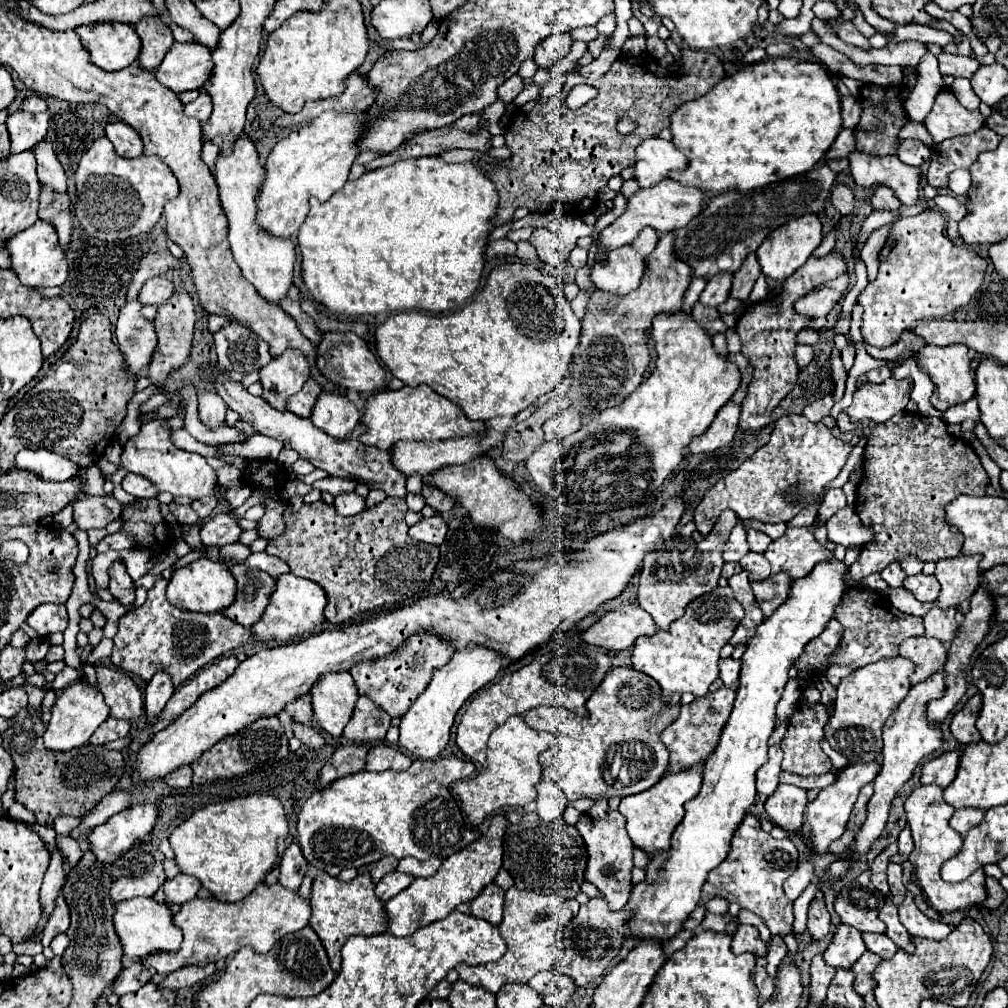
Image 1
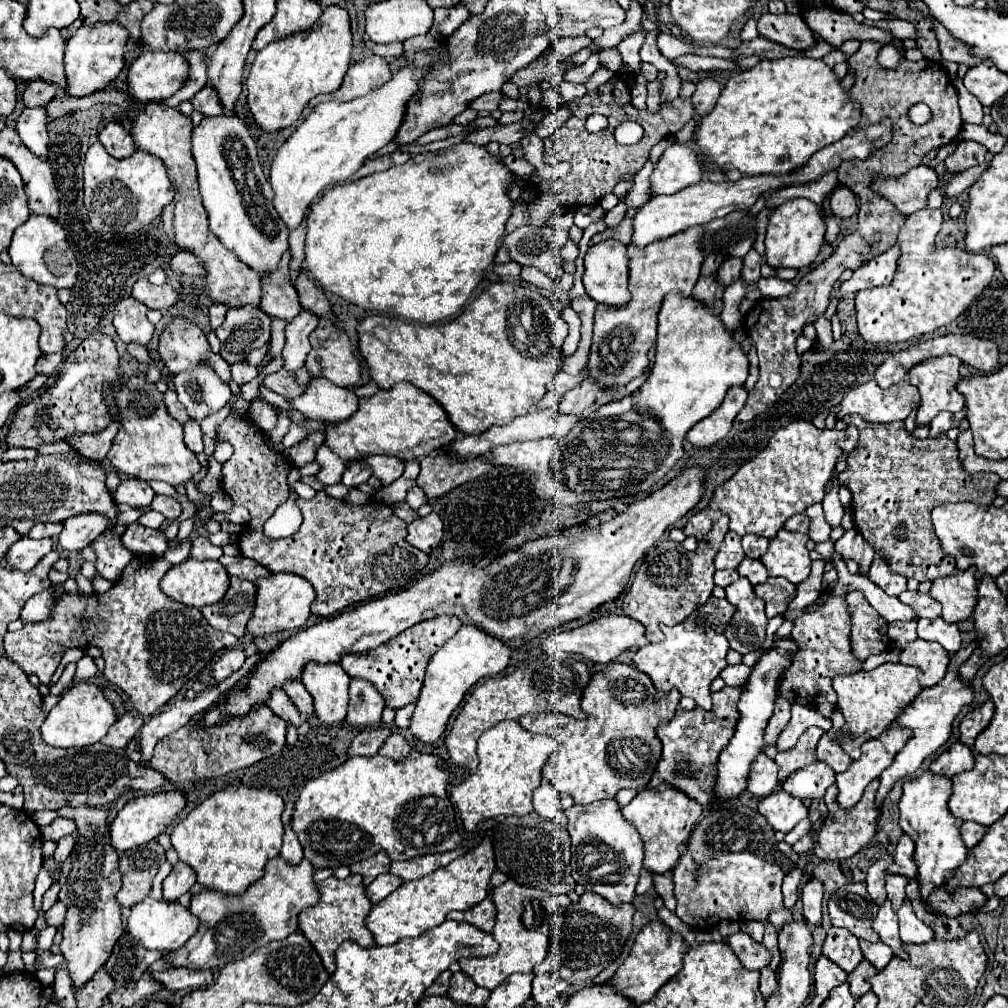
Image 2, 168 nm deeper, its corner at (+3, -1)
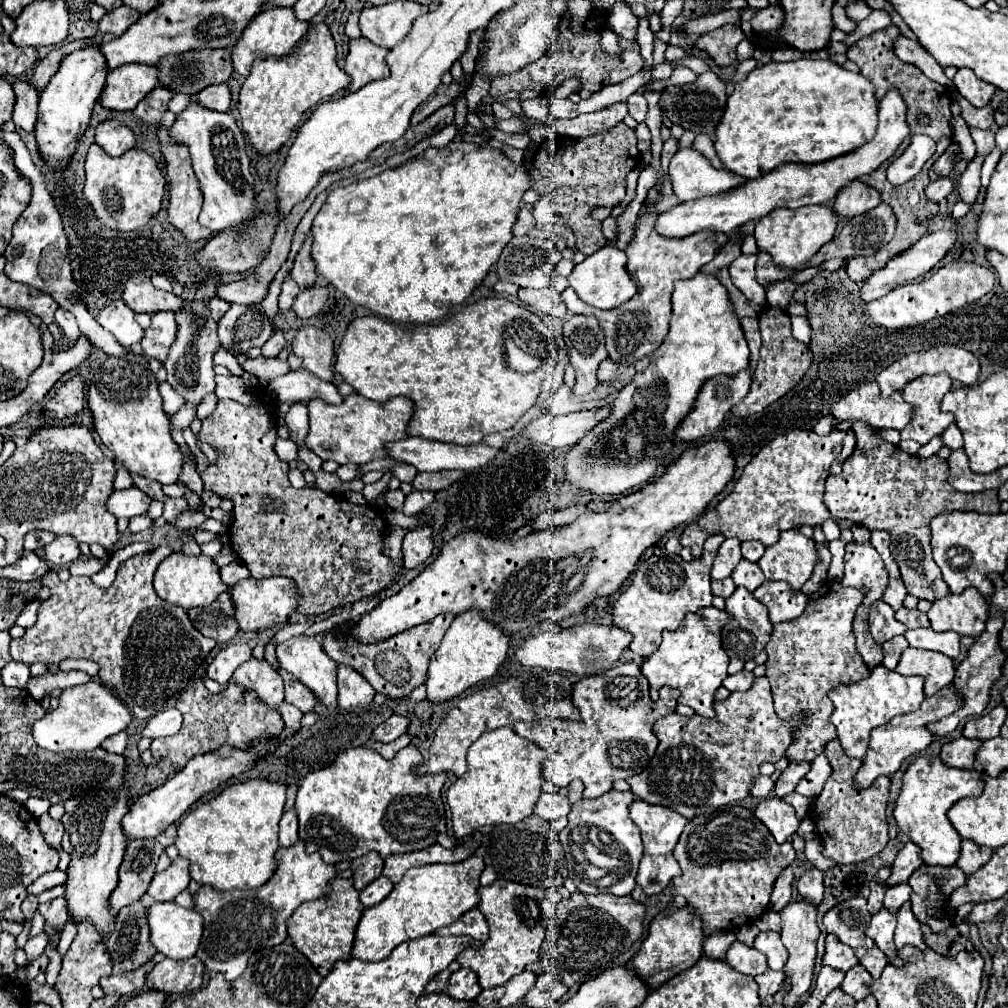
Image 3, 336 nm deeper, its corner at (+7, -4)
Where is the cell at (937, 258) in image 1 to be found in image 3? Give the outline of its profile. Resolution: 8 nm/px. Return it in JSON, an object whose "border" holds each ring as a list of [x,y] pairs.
{"border":[[[952,260],[946,266],[936,268],[930,274],[930,278],[924,278],[922,282],[910,282],[910,284],[898,286],[892,292],[888,292],[884,298],[866,302],[864,316],[872,320],[876,326],[882,326],[888,330],[904,330],[904,328],[912,328],[918,324],[926,324],[932,318],[940,318],[966,304],[980,300],[986,292],[990,292],[992,284],[994,284],[992,268],[984,268],[974,262]]]}

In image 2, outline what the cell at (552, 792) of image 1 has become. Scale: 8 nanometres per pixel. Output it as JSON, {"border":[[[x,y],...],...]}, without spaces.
{"border":[[[546,781],[534,791],[534,811],[538,815],[542,815],[544,819],[550,819],[550,821],[554,821],[554,819],[564,815],[558,791]]]}

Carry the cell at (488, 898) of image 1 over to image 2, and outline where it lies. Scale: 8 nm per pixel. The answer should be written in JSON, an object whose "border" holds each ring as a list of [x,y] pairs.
{"border":[[[488,895],[482,903],[478,903],[476,907],[468,909],[468,911],[452,911],[448,915],[448,919],[454,921],[466,921],[478,929],[482,929],[484,933],[490,933],[494,927],[494,917],[496,917],[496,909],[494,909],[494,901]]]}

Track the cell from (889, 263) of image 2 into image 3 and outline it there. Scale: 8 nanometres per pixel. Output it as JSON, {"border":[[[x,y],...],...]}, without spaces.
{"border":[[[942,230],[942,232],[934,232],[934,234],[928,234],[928,236],[922,236],[914,246],[910,246],[908,250],[896,254],[884,268],[880,270],[874,270],[858,288],[858,296],[864,300],[864,302],[870,302],[870,300],[876,300],[876,298],[882,298],[886,296],[890,290],[894,290],[896,286],[904,284],[904,282],[910,282],[910,280],[916,280],[918,276],[924,276],[930,268],[934,268],[938,264],[938,260],[954,246],[954,240],[956,240],[956,232],[954,230]]]}

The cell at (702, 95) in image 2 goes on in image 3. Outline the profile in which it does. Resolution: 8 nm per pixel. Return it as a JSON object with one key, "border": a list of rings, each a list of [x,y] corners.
{"border":[[[698,134],[696,136],[696,140],[694,140],[694,144],[692,144],[698,152],[702,152],[708,160],[710,160],[710,164],[714,166],[714,168],[721,169],[722,163],[718,160],[718,156],[716,156],[716,152],[714,152],[714,146],[712,146],[712,138],[708,136],[708,134]]]}

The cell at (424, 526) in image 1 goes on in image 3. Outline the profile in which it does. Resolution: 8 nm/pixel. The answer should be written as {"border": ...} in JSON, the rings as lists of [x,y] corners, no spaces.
{"border":[[[420,526],[416,530],[408,530],[402,542],[402,556],[404,556],[404,566],[414,568],[422,564],[430,554],[432,554],[432,528],[430,526]]]}

